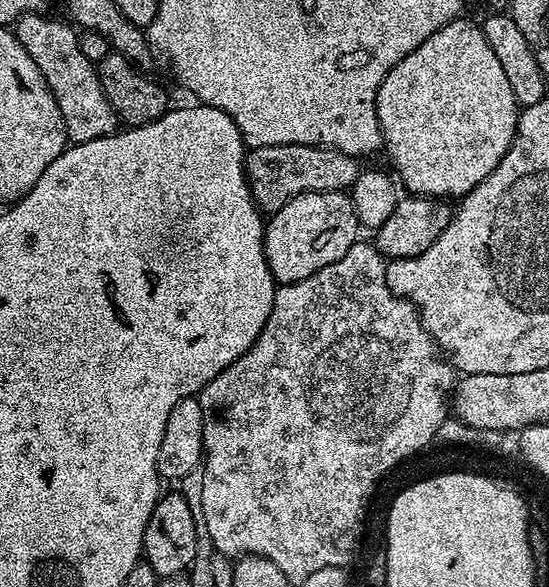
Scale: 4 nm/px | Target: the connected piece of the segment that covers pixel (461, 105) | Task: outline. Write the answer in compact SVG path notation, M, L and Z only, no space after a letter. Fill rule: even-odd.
M464 16L457 18L456 21L443 26L438 32L434 32L434 36L430 36L425 42L418 44L418 48L414 48L414 52L407 54L407 56L384 77L382 84L378 88L378 96L374 100L378 124L384 137L382 143L383 149L385 151L388 149L388 158L392 161L393 166L391 166L391 169L394 171L399 185L403 187L403 189L405 186L405 188L408 189L405 191L412 196L439 198L441 200L459 200L463 198L464 195L469 194L478 183L486 180L486 176L490 176L490 172L494 172L494 168L498 168L502 156L506 156L506 152L512 143L512 138L516 134L518 103L514 92L510 92L510 80L506 80L506 71L502 68L500 61L498 61L498 56L494 56L494 48L486 40L483 29L481 29L477 23L475 26L474 23L467 22L466 18L467 17Z

